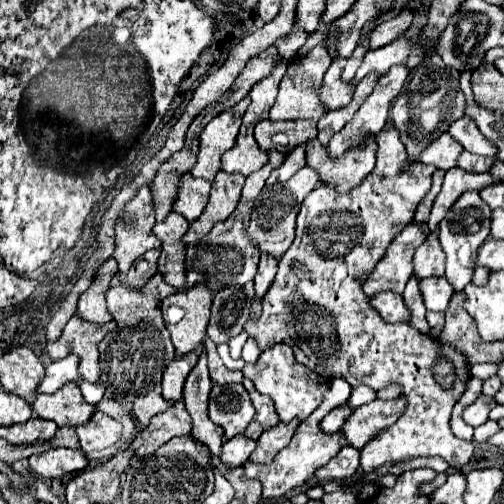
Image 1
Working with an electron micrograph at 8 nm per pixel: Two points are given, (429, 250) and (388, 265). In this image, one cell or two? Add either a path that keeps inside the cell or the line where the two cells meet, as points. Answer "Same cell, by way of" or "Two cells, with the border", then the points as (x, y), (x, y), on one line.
Two cells, with the border (413, 274), (412, 261), (415, 250), (420, 245), (422, 245), (422, 243), (424, 243), (427, 237)

